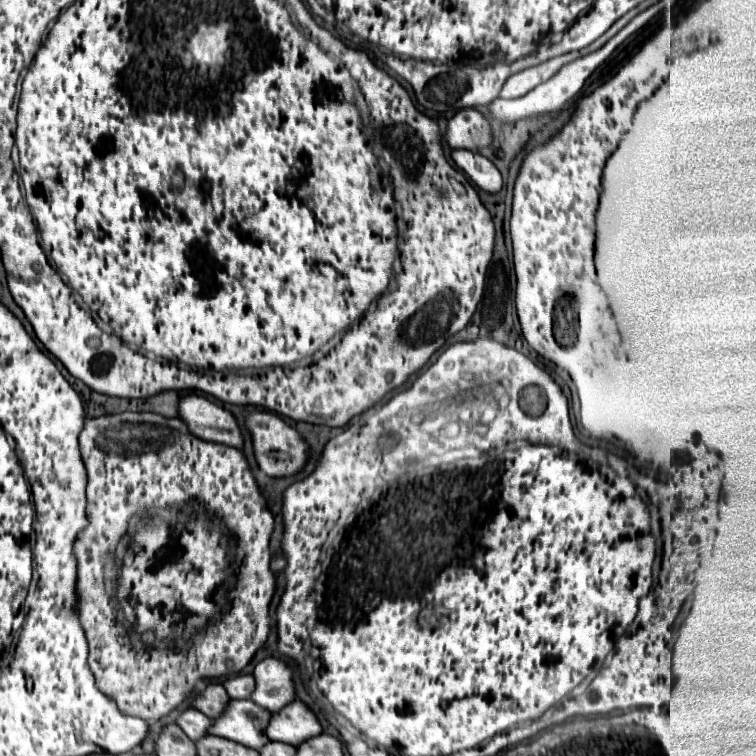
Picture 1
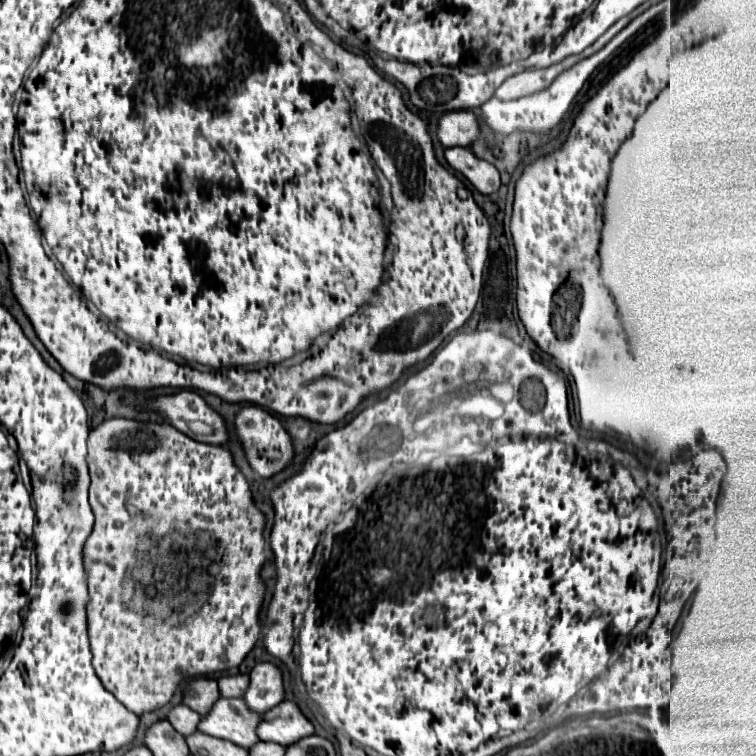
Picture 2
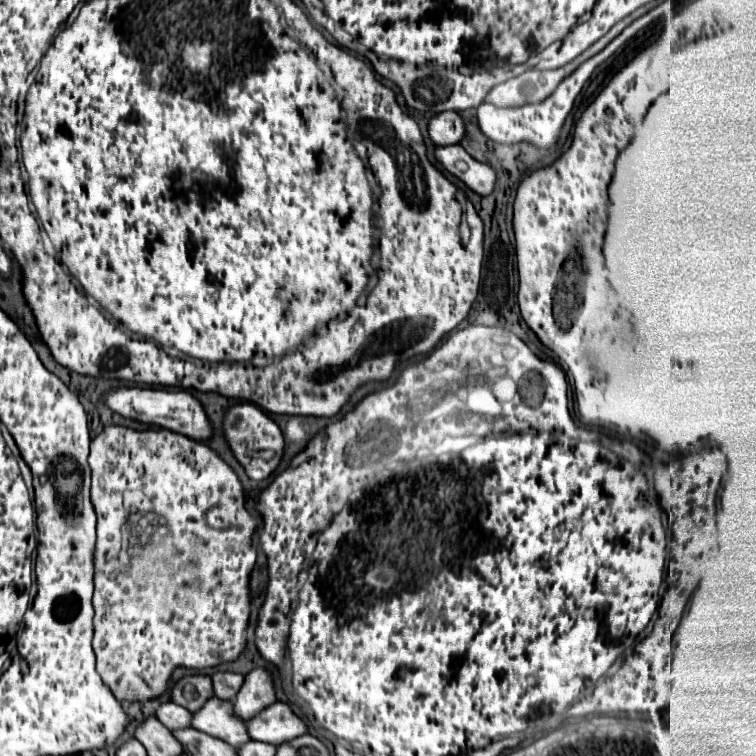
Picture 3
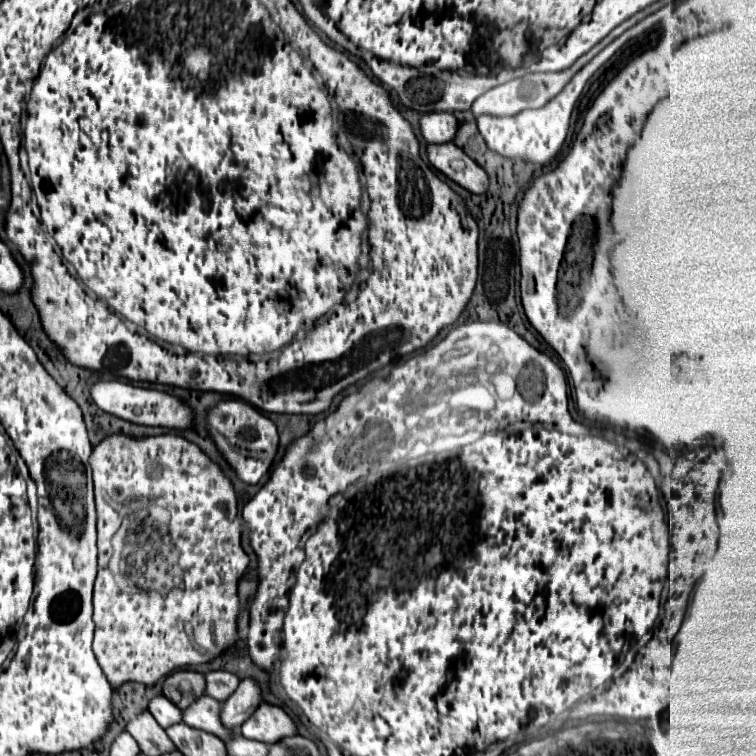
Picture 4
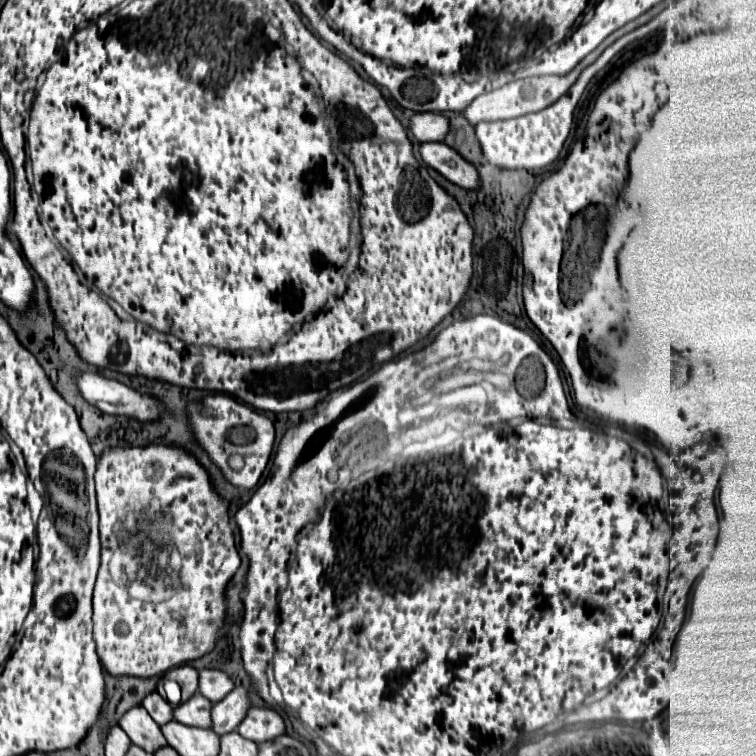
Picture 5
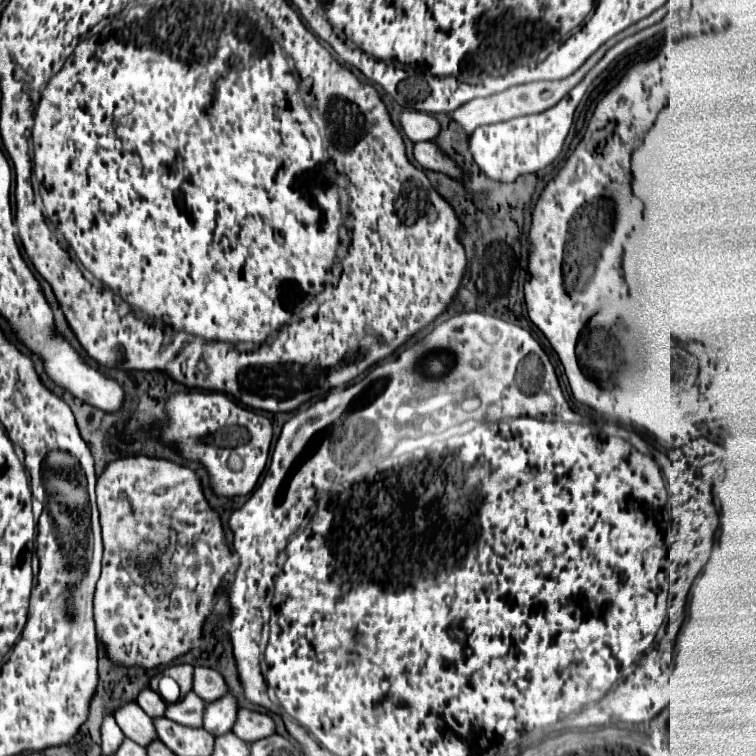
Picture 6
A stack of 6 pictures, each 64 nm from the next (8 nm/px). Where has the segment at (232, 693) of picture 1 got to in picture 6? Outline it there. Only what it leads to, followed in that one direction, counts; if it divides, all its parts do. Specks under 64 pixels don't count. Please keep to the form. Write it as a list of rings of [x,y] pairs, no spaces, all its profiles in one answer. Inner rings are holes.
[[[196,666],[194,668],[194,684],[192,690],[206,702],[218,700],[220,696],[224,696],[228,692],[224,678],[212,670],[212,668],[204,668],[204,666]]]

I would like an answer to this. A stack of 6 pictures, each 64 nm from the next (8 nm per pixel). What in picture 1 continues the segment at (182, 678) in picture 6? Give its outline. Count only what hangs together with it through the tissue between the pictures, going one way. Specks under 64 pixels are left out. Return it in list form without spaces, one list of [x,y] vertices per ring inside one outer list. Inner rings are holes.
[[[208,684],[204,690],[196,690],[192,698],[194,698],[192,706],[196,710],[204,712],[204,716],[208,716],[208,718],[218,716],[222,712],[222,708],[226,706],[226,702],[230,700],[222,684]]]

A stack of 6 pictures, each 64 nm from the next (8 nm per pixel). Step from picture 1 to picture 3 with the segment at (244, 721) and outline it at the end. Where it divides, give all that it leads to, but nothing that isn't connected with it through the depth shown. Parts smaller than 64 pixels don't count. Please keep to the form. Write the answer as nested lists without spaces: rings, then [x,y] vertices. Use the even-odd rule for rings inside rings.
[[[216,696],[208,698],[206,704],[192,714],[192,728],[212,734],[214,738],[220,738],[232,746],[240,746],[248,742],[246,722],[232,716],[232,704],[224,702]]]

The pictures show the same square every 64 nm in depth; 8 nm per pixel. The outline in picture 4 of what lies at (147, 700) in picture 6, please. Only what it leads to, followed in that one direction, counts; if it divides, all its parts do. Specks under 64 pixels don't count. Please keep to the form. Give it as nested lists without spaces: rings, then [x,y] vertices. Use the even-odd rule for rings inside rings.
[[[154,696],[148,704],[148,712],[156,718],[156,722],[162,726],[162,728],[168,728],[172,724],[178,724],[182,722],[182,714],[180,714],[180,708],[176,708],[168,698],[164,696]]]

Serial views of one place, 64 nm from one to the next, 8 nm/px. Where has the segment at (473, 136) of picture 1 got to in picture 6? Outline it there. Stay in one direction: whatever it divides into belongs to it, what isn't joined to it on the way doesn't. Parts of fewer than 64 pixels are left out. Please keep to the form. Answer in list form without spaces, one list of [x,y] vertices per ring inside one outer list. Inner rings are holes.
[[[404,110],[400,114],[400,128],[412,142],[432,140],[440,132],[438,122],[432,116],[418,110]]]

